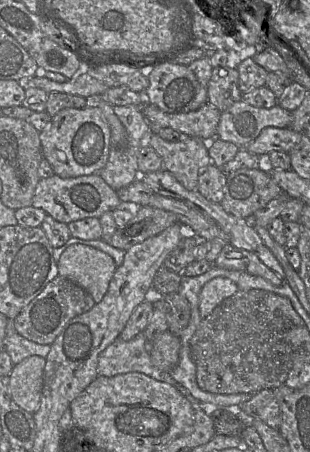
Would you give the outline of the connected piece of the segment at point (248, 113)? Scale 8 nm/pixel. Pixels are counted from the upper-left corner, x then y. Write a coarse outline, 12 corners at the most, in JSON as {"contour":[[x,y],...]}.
{"contour":[[240,100],[221,112],[217,136],[247,146],[267,127],[288,128],[292,112]]}

